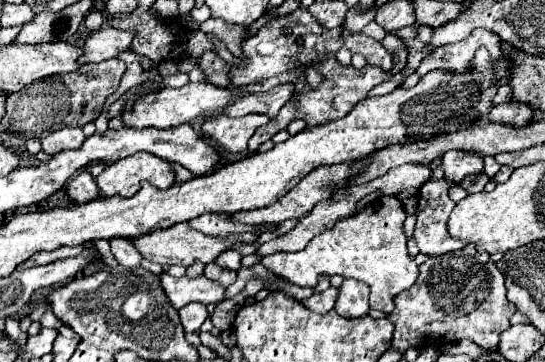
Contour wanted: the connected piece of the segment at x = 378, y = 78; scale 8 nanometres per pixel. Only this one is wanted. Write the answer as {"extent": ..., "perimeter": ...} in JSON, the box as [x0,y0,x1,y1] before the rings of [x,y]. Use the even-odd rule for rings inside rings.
{"extent":[248,56,390,154],"perimeter":[[[322,56],[322,62],[316,64],[316,68],[326,76],[326,80],[322,82],[322,86],[316,88],[316,90],[308,90],[308,84],[306,84],[306,90],[298,98],[292,98],[280,110],[280,114],[274,120],[270,120],[266,126],[258,128],[256,134],[250,138],[250,144],[248,144],[248,152],[250,154],[254,154],[260,148],[260,144],[264,144],[266,140],[270,140],[276,132],[280,132],[282,128],[286,128],[294,118],[306,120],[308,126],[318,126],[318,124],[326,124],[330,120],[344,118],[354,108],[354,104],[358,104],[360,100],[366,98],[366,94],[374,86],[378,86],[378,84],[382,84],[384,80],[390,78],[388,72],[380,72],[380,68],[376,68],[376,66],[364,66],[362,70],[356,70],[352,66],[342,68],[342,64],[336,58],[332,58],[332,56]]]}

